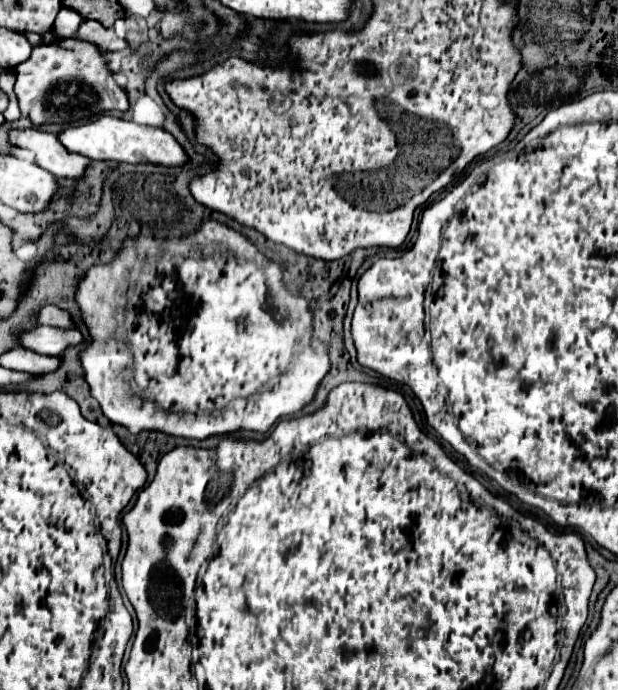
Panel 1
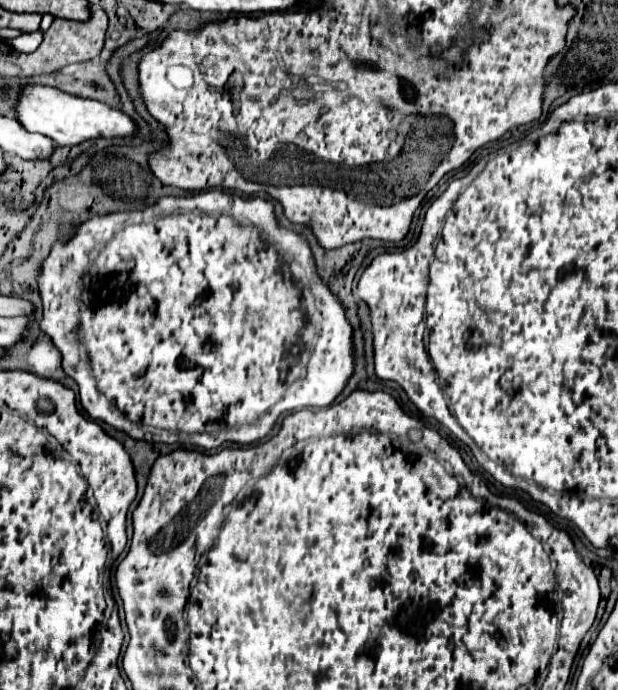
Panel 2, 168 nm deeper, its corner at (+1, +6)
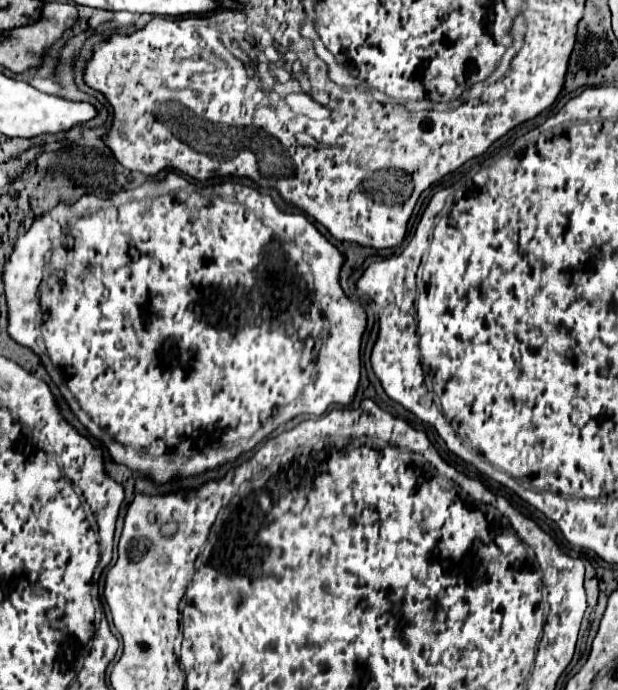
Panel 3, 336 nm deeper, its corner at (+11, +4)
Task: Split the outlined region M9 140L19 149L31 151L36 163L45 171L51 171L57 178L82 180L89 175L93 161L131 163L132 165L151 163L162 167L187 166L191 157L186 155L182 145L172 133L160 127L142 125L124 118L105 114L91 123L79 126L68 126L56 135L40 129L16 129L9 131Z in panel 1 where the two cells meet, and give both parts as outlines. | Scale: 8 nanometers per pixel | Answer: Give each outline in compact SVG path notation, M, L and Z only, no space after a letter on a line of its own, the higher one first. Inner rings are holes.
M105 114L91 123L79 126L68 126L58 134L58 139L68 151L79 153L93 161L131 163L132 165L151 163L162 167L187 166L191 157L186 155L182 145L172 133L160 127L142 125L124 118L112 117Z
M40 129L10 130L9 140L19 149L31 151L39 167L63 180L82 180L89 175L89 168L93 164L90 158L68 151L56 135Z

